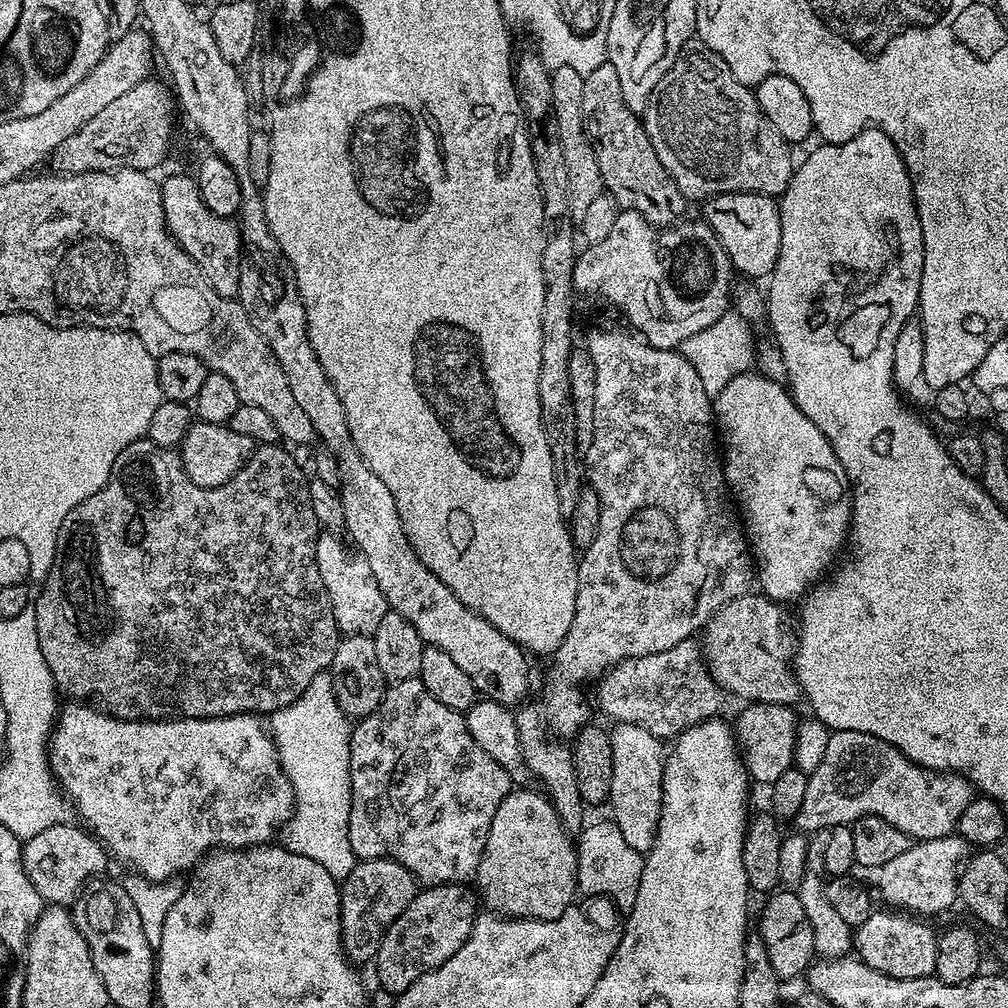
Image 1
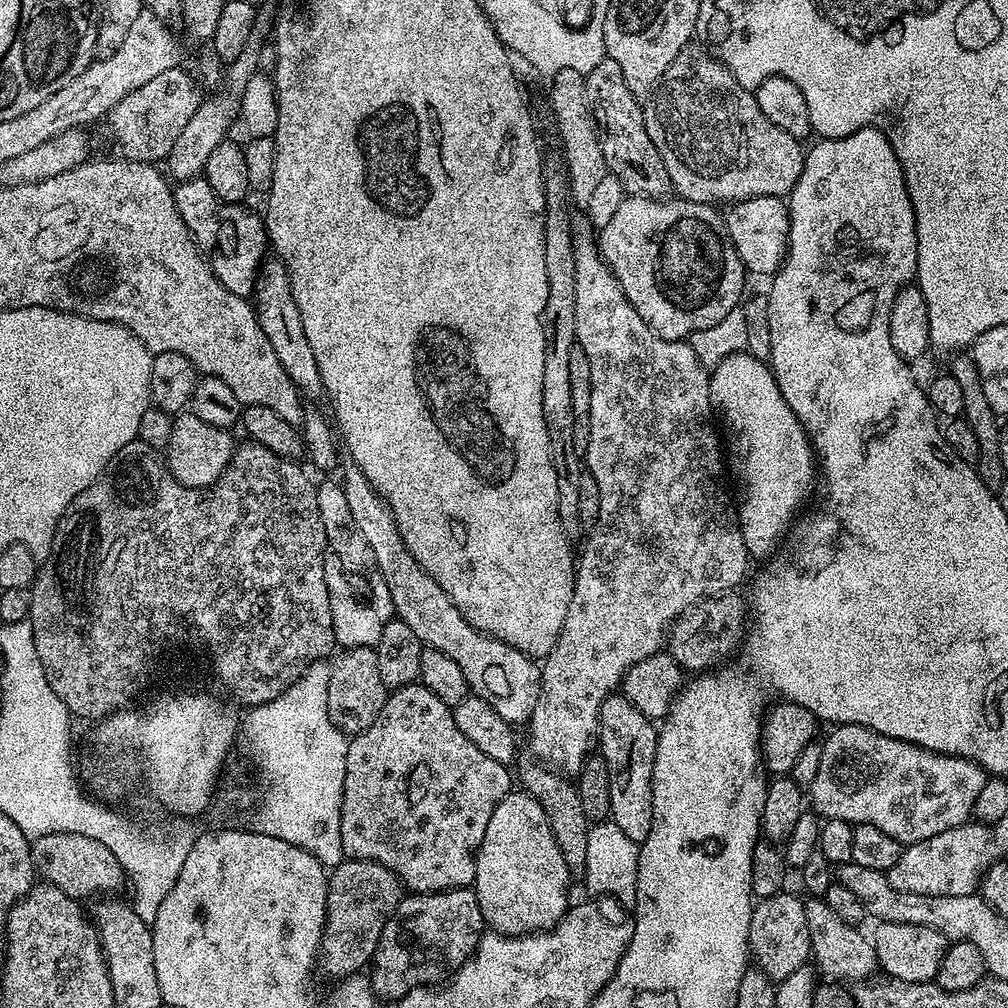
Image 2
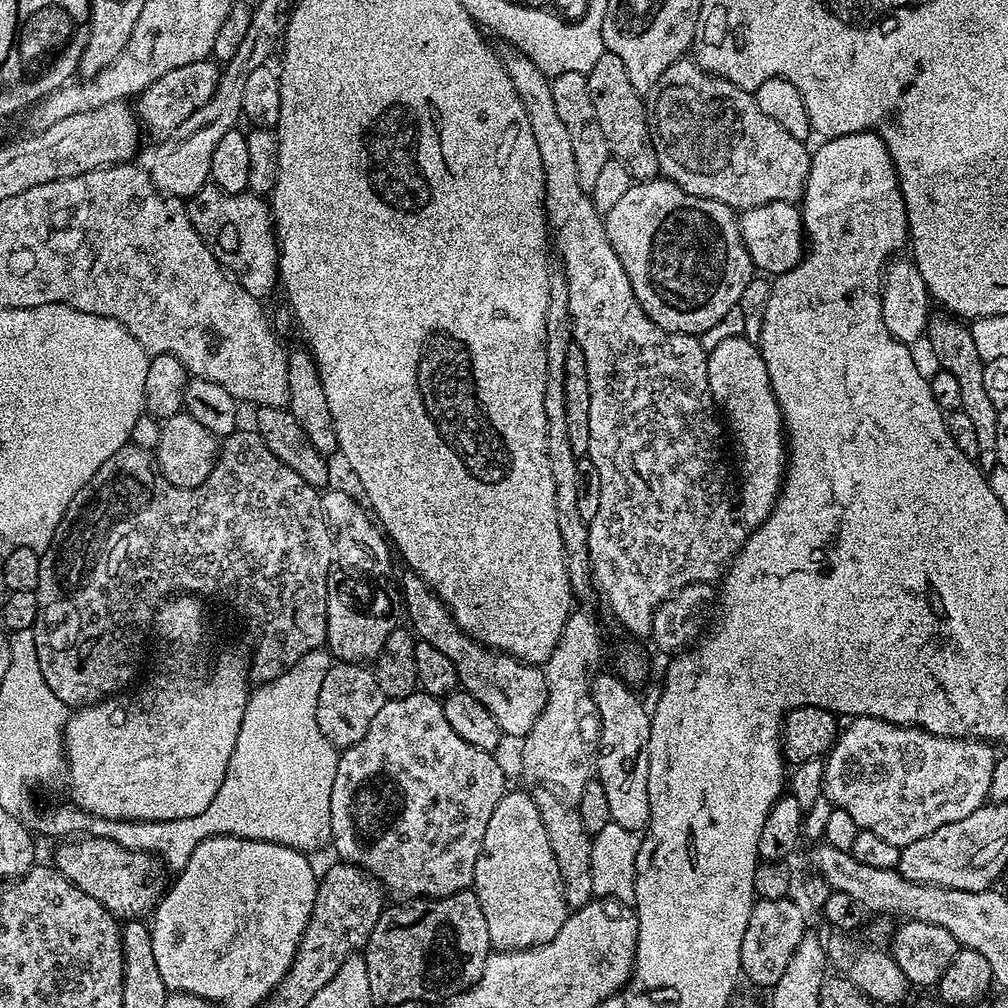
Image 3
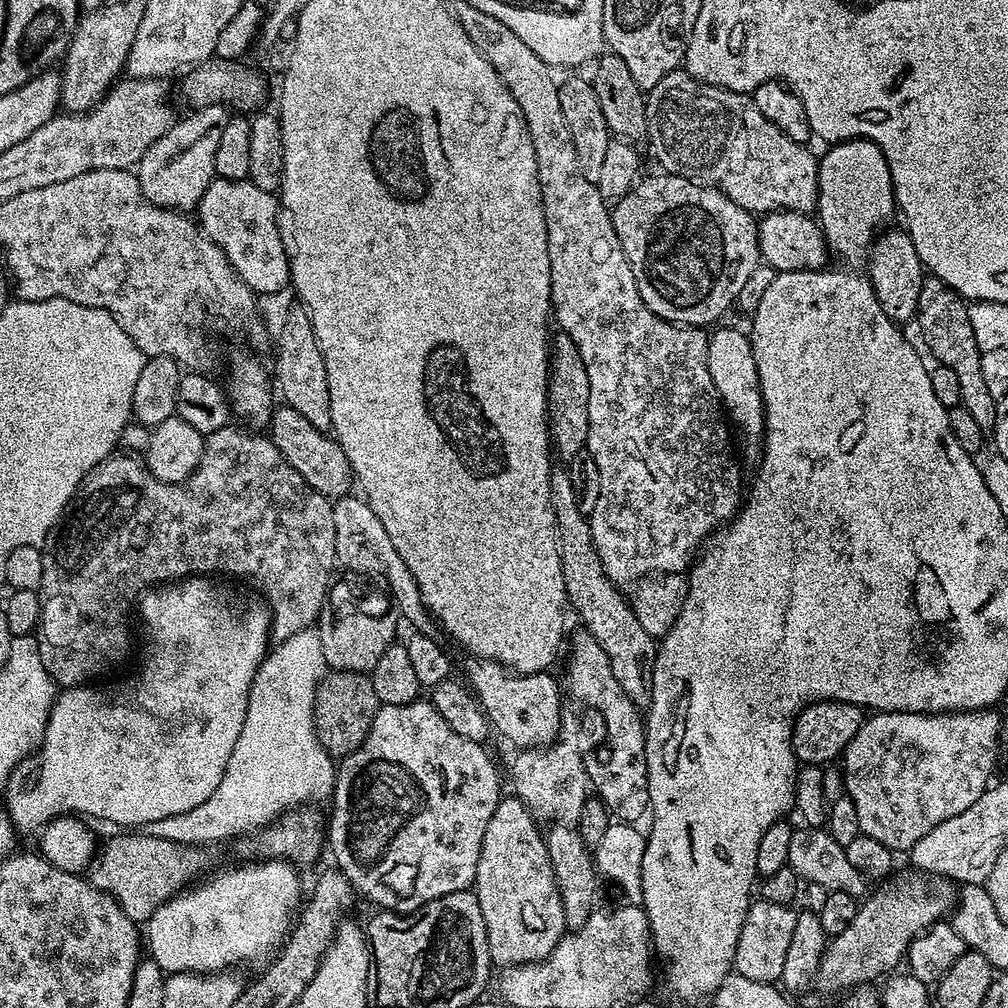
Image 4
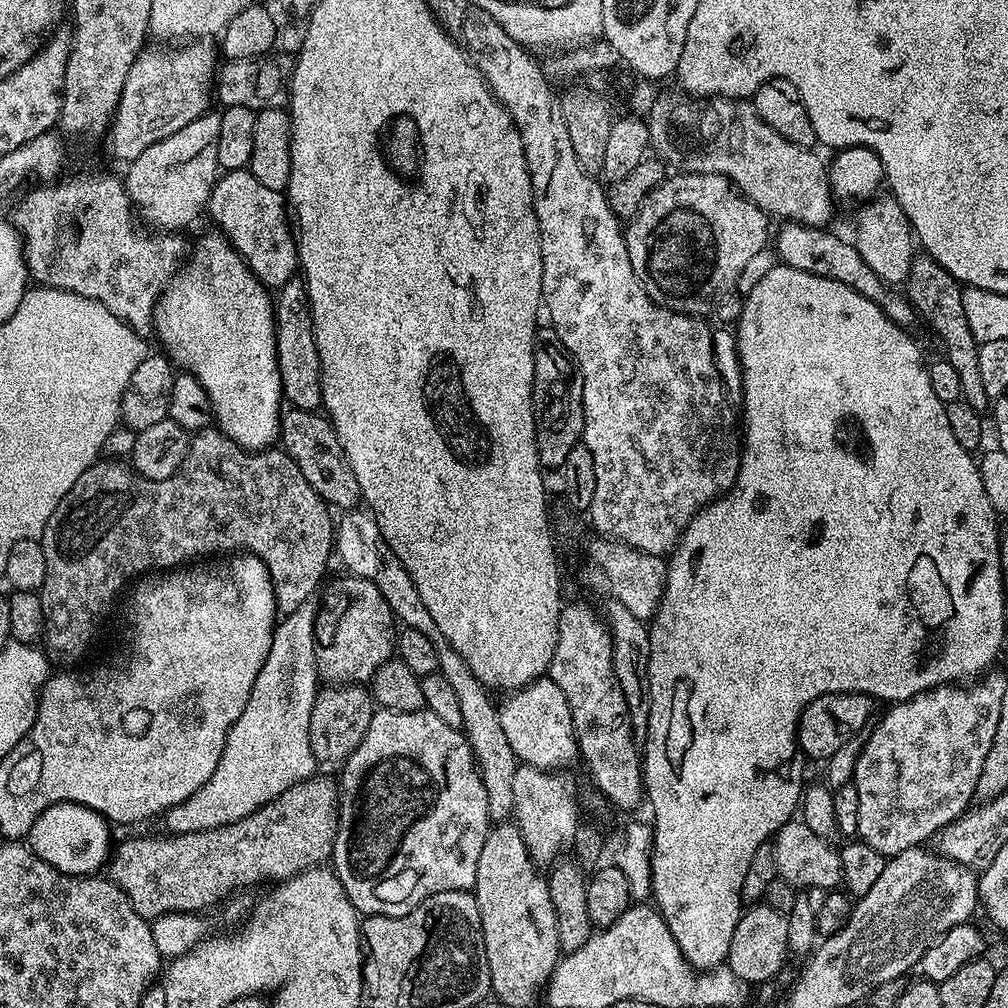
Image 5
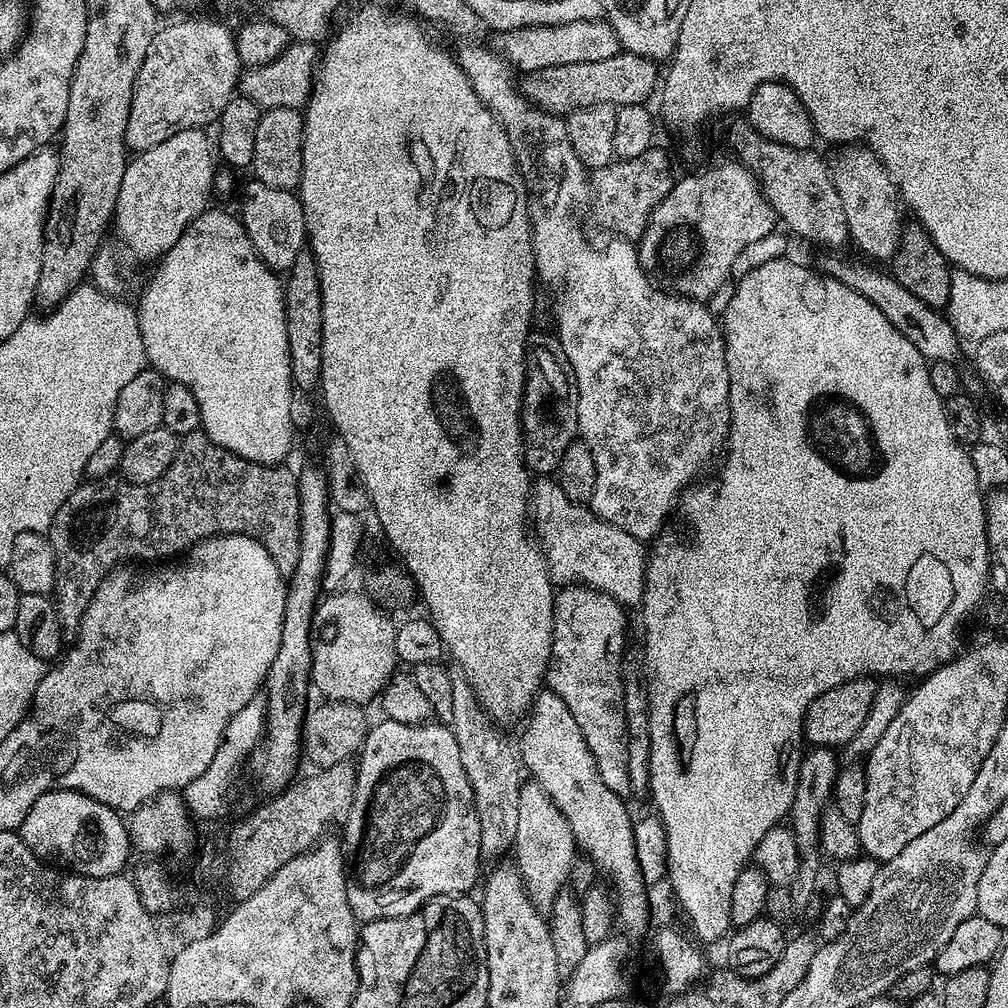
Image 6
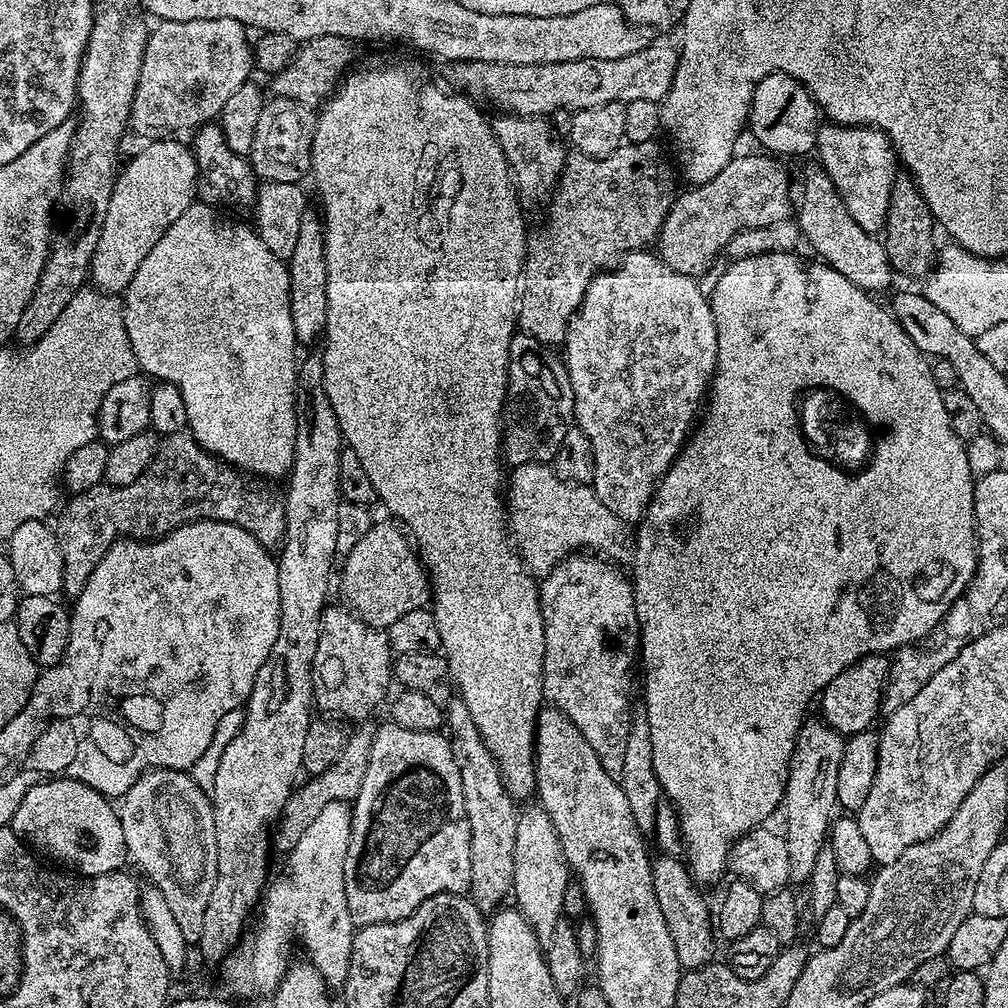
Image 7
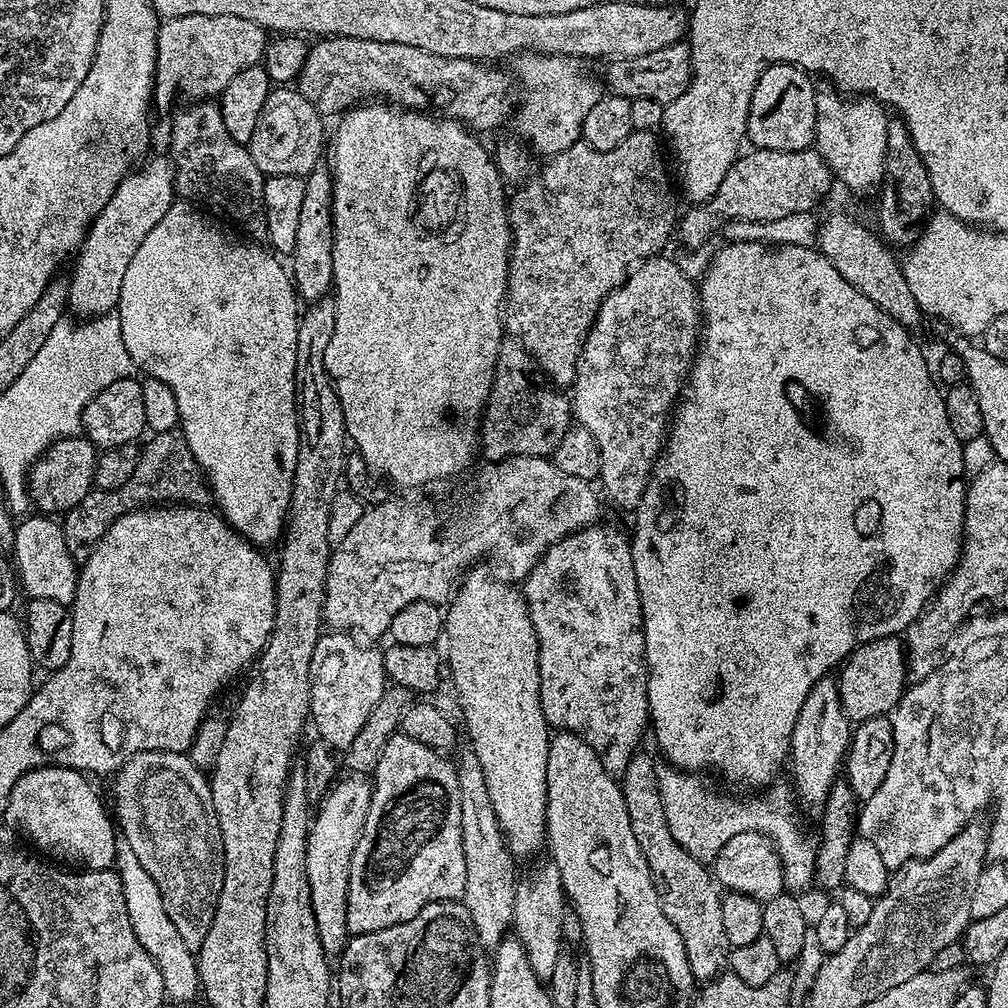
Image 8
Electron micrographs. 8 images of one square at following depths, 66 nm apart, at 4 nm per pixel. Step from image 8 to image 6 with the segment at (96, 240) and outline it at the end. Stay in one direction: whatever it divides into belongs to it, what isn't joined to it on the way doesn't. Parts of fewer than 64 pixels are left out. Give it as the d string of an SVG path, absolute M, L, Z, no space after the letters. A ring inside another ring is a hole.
M204 128L182 130L158 146L133 155L116 199L114 229L120 240L140 260L152 260L174 246L186 226L209 207L208 195L214 192L214 169L218 156Z

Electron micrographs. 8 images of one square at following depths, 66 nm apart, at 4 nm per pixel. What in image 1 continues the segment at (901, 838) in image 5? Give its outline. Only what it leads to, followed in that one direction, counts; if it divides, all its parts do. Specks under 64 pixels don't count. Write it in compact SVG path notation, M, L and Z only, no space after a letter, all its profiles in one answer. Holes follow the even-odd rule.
M858 730L832 732L826 754L818 770L808 773L806 798L794 817L805 834L840 824L851 825L863 816L877 816L890 826L898 826L913 841L933 840L956 832L962 810L970 806L974 789L967 776L934 772L915 764L890 742L862 734Z

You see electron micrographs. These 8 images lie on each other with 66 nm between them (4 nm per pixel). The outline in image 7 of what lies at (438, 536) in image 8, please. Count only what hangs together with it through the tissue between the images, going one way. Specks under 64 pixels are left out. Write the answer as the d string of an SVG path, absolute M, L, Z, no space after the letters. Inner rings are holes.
M517 464L511 471L510 536L529 572L547 574L561 560L581 550L591 550L612 562L631 561L634 536L629 525L619 520L610 510L606 510L606 506L602 506L598 494L592 487L586 484L569 484L567 480L558 478L558 474L547 464ZM376 524L366 529L349 550L344 560L344 573L338 576L338 584L340 580L340 588L344 591L343 603L371 628L381 630L398 622L402 614L425 607L430 600L429 573L409 537L392 524Z

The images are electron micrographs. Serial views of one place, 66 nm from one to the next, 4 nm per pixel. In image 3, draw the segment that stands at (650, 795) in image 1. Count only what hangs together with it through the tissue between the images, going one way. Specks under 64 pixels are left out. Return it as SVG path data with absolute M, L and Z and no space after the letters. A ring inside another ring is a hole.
M615 674L600 676L597 680L595 677L590 684L590 695L600 715L600 750L596 753L594 776L606 790L611 823L636 834L647 829L650 818L648 747L652 717L632 692L635 691Z

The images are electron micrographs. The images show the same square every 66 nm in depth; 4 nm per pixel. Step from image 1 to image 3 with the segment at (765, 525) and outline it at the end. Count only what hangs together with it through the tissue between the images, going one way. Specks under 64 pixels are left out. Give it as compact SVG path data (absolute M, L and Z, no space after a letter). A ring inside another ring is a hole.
M747 335L726 338L724 342L718 343L718 346L708 352L708 381L710 382L710 394L712 395L713 405L718 409L727 431L730 433L730 440L736 443L736 460L740 463L740 476L738 472L738 508L742 513L742 519L745 525L755 526L761 524L772 512L772 507L776 505L776 500L780 496L780 486L784 483L784 470L786 467L786 437L784 434L784 416L780 412L778 402L774 398L774 390L770 386L770 374L766 374L766 362L762 358L759 347L747 340Z

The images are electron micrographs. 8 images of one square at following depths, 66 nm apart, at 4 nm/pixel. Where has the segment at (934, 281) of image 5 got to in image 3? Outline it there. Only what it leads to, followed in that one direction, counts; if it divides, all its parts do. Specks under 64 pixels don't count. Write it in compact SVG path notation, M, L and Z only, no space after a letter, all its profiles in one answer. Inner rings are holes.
M938 312L928 319L928 326L926 331L926 340L929 340L930 346L939 362L937 364L943 371L953 374L961 386L961 399L960 410L970 418L970 422L973 423L975 432L977 432L978 450L979 455L976 457L977 463L980 465L983 471L989 472L993 468L997 467L997 438L998 438L998 422L997 414L999 407L997 404L991 401L990 394L986 391L985 382L983 381L983 375L985 373L984 366L985 361L978 354L978 346L974 343L973 334L971 329L964 324L961 324L955 317L951 315Z

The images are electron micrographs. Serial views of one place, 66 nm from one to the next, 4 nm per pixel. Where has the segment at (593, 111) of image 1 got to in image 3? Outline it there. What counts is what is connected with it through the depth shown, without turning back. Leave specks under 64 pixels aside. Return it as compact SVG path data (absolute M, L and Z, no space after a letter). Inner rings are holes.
M605 50L602 58L594 62L594 66L586 75L590 102L594 102L594 114L598 114L598 126L602 126L602 134L606 134L609 153L628 168L633 181L657 179L661 173L648 129L645 97L638 90L634 90L634 85L626 75L626 66L622 66L622 58Z

